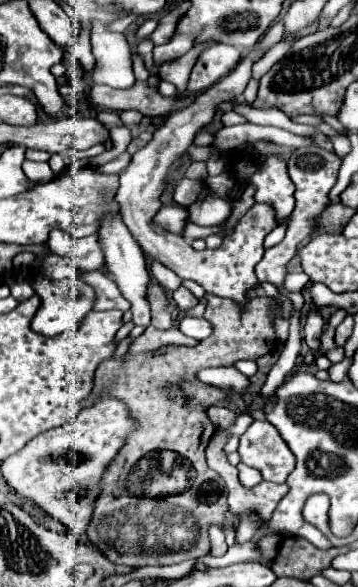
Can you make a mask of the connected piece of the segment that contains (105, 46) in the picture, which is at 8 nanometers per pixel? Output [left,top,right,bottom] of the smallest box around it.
[89,23,135,89]

